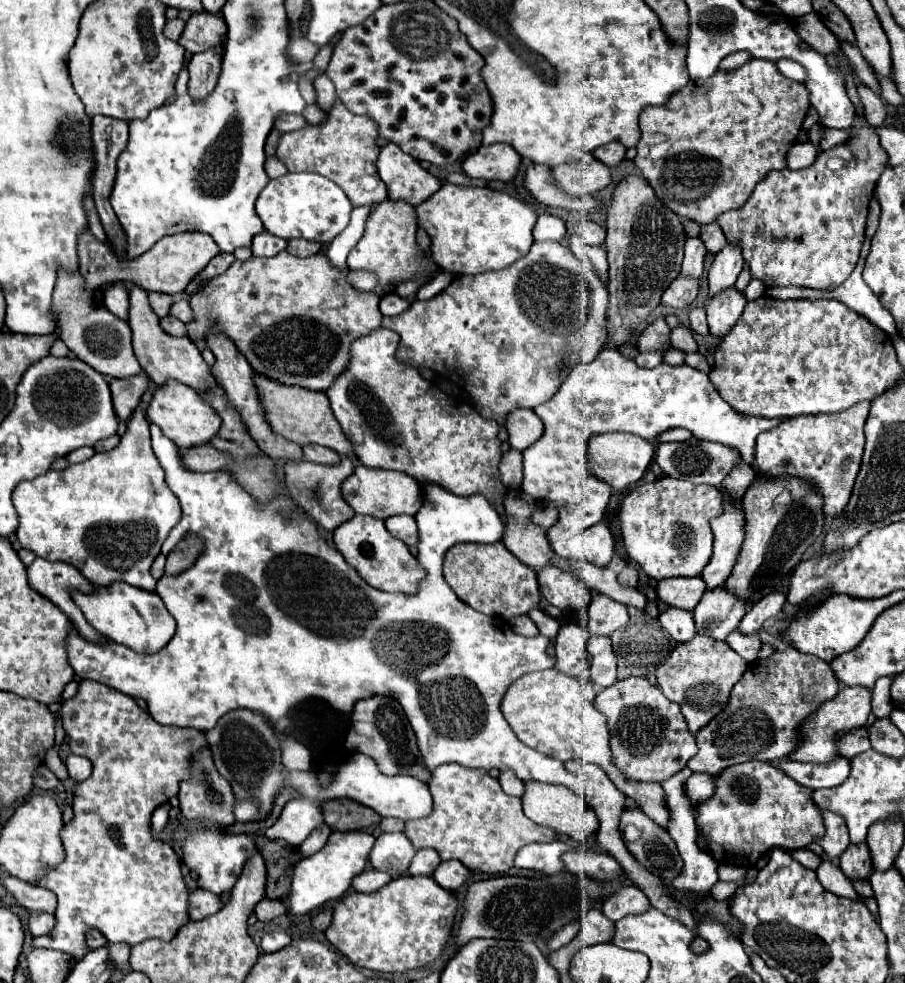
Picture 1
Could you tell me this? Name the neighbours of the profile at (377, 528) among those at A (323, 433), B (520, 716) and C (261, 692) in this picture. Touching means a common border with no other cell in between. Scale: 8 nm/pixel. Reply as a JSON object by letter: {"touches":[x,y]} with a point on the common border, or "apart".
{"A":"apart","B":"apart","C":{"touches":[376,587]}}

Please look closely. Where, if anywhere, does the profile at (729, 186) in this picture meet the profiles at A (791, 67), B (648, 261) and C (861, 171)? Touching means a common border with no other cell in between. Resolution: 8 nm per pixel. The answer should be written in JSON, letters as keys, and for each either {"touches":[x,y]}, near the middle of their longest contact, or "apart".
{"A":{"touches":[787,77]},"B":{"touches":[657,196]},"C":{"touches":[750,195]}}

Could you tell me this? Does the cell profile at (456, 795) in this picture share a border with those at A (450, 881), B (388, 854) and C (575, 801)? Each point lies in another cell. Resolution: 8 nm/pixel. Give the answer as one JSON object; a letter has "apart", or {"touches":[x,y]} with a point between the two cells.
{"A":{"touches":[459,861]},"B":{"touches":[409,841]},"C":{"touches":[534,821]}}

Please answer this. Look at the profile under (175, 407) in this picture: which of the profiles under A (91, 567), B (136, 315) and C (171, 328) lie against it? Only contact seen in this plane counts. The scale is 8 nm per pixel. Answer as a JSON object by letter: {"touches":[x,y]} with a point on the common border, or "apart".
{"A":{"touches":[146,416]},"B":{"touches":[180,384]},"C":"apart"}

